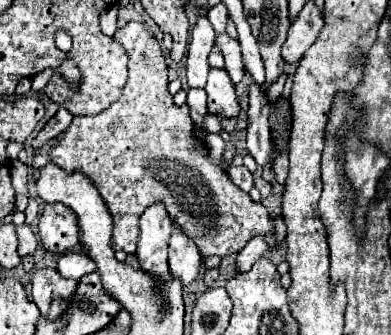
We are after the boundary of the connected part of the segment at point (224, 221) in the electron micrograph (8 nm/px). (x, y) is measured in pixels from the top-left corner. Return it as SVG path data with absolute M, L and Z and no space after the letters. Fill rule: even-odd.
M128 22L124 28L118 28L114 40L118 40L128 52L128 78L122 96L96 116L74 116L64 138L48 150L50 160L58 168L66 172L78 172L80 168L96 186L114 220L112 248L134 254L138 242L138 218L148 204L162 202L171 220L200 246L202 256L238 254L254 236L264 236L270 250L278 250L282 242L274 238L274 218L260 202L252 202L250 196L228 178L226 170L212 162L208 146L192 132L190 110L186 104L176 106L172 102L172 94L168 92L168 64L158 40L142 22Z

